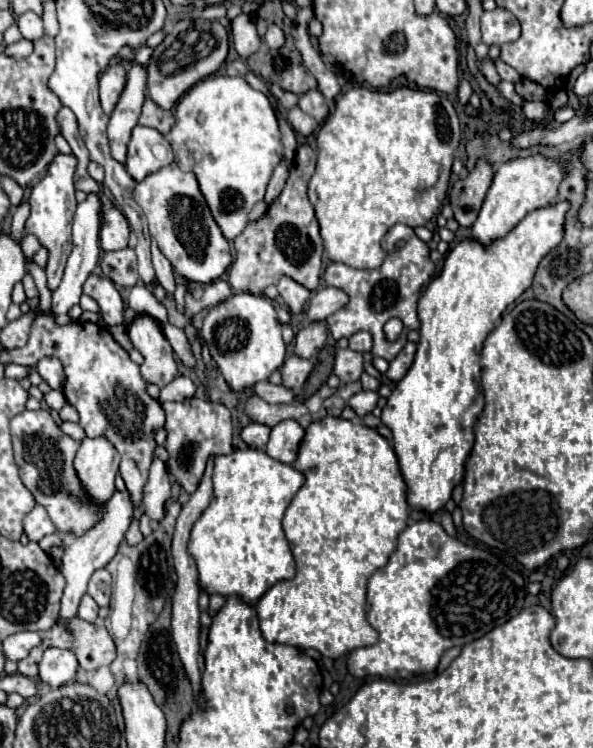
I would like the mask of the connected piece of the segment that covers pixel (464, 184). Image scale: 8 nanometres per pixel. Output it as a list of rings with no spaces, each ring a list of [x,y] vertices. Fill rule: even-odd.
[[[480,160],[466,178],[458,180],[452,186],[450,206],[454,210],[454,218],[458,220],[460,226],[470,228],[476,222],[484,196],[490,188],[490,182],[492,182],[492,168],[488,162]]]

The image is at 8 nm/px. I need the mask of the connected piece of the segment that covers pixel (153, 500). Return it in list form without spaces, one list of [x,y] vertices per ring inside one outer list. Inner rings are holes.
[[[154,458],[150,466],[150,478],[144,486],[144,510],[158,522],[164,518],[164,502],[170,498],[170,476],[166,464],[160,458]]]

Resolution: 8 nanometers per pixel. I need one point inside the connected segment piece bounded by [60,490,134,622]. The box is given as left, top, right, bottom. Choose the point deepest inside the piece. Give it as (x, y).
(93, 550)

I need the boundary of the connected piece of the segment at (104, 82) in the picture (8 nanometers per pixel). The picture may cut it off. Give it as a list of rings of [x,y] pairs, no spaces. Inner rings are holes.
[[[110,64],[100,76],[100,102],[102,110],[110,114],[118,102],[118,96],[126,84],[126,68],[122,64]]]

